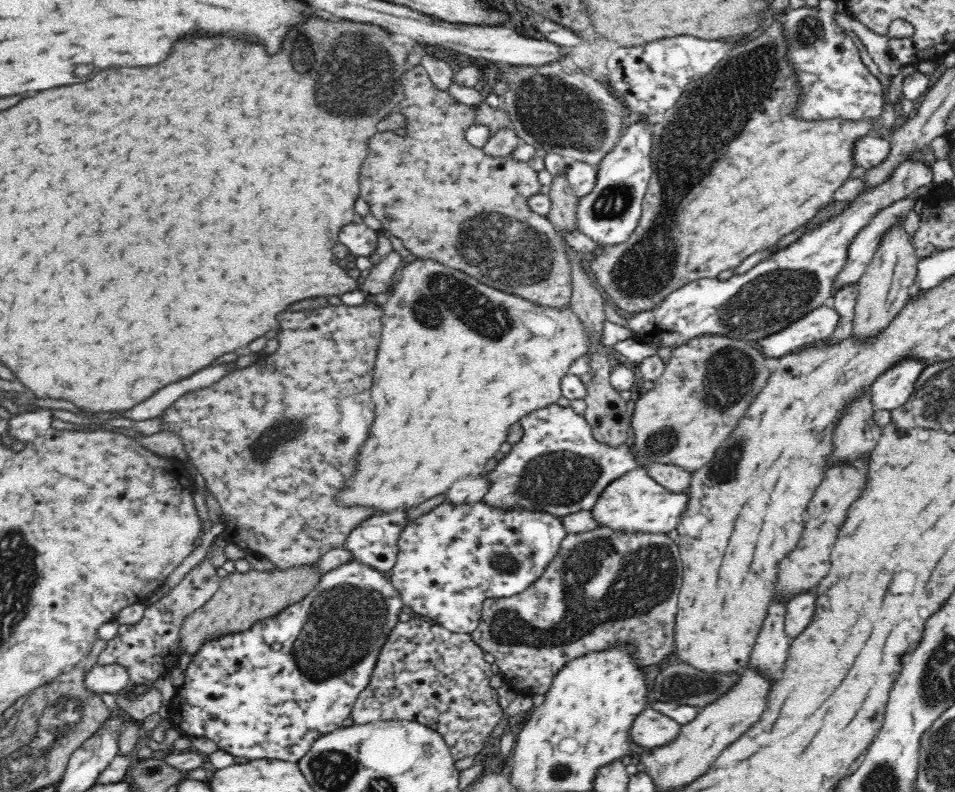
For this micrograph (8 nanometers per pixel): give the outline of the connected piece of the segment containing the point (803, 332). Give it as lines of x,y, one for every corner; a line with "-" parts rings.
832,305
816,308
788,325
784,330
760,338
760,353
768,358
782,358
797,351
800,346
824,342
833,334
840,317

